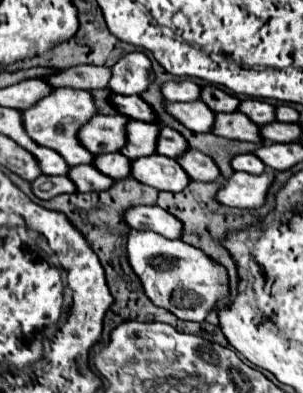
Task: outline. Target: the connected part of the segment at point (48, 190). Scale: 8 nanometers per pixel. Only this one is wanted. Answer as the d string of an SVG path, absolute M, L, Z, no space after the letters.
M41 175L35 181L31 181L31 189L33 189L33 195L43 199L43 201L57 197L61 193L75 193L75 185L65 175L63 177Z

